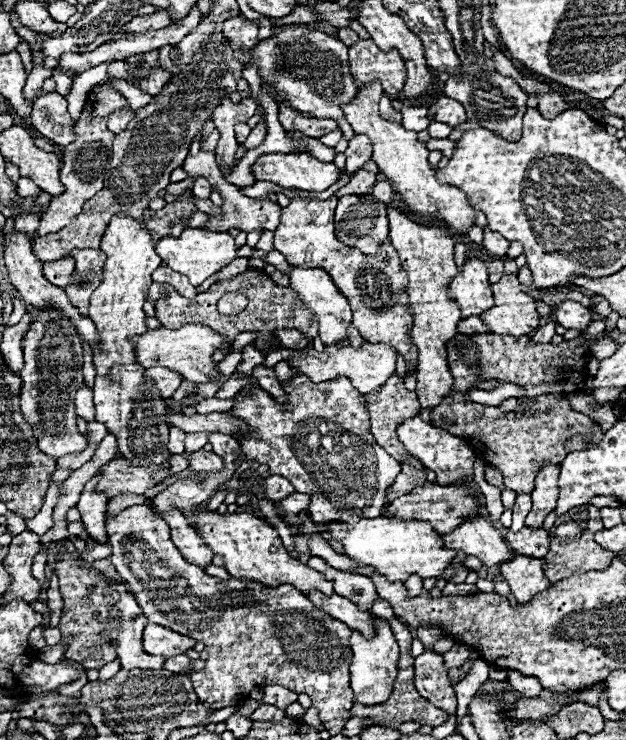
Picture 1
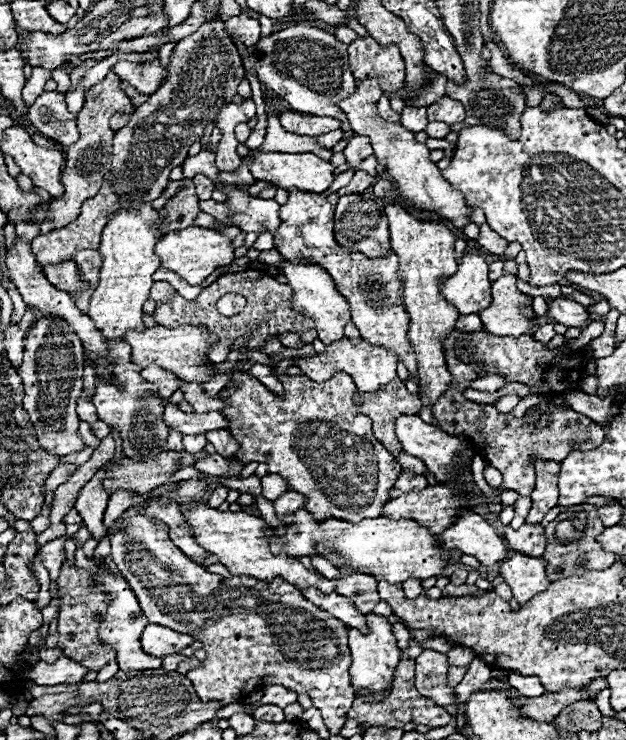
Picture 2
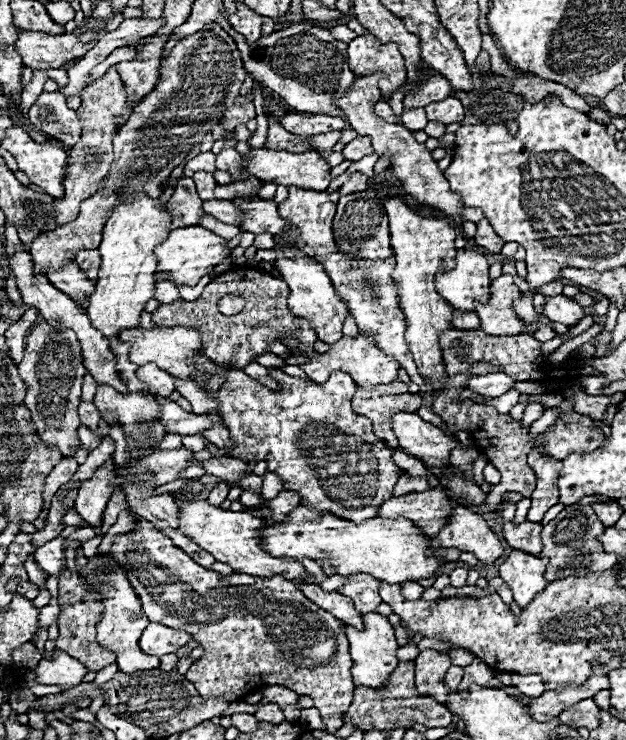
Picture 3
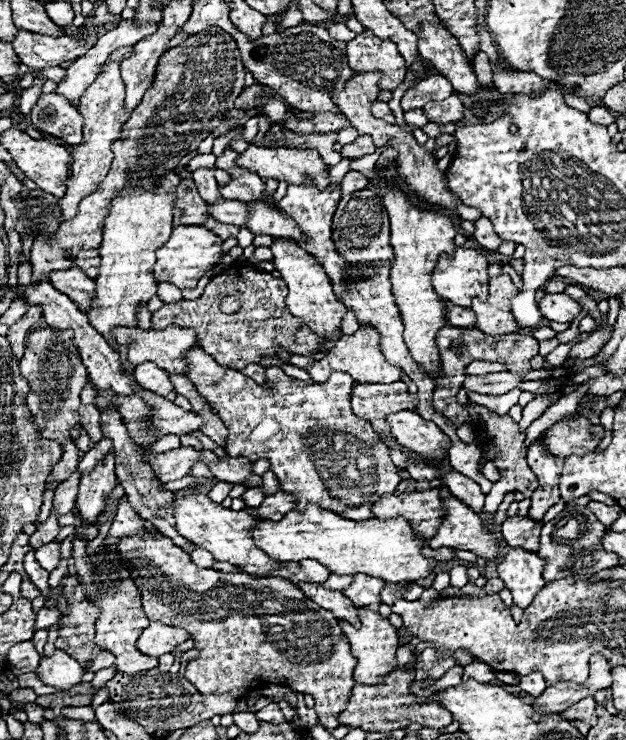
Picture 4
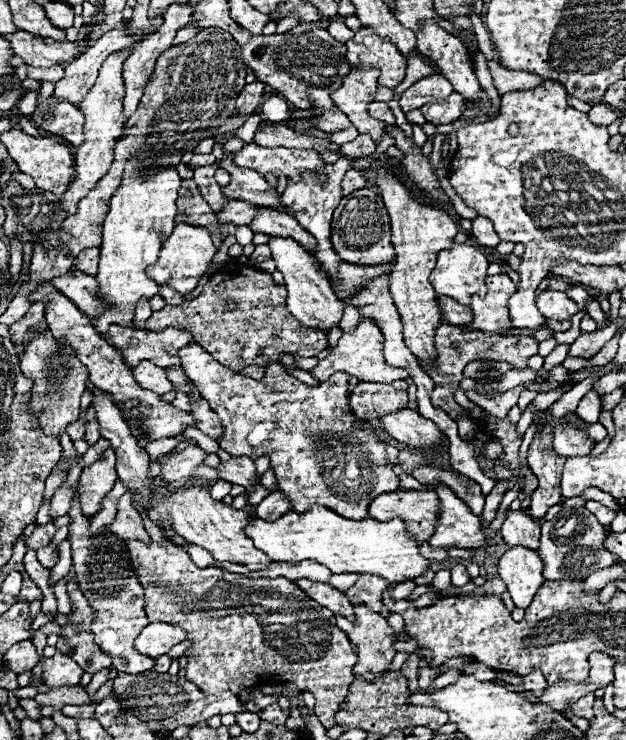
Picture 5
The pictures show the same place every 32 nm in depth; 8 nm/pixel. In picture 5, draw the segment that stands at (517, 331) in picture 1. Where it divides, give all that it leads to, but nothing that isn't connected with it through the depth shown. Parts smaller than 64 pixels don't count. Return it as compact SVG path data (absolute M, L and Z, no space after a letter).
M508 274L486 276L488 294L484 298L472 298L470 312L472 322L464 324L464 330L482 330L486 334L504 334L510 330L508 298L516 292L516 284Z

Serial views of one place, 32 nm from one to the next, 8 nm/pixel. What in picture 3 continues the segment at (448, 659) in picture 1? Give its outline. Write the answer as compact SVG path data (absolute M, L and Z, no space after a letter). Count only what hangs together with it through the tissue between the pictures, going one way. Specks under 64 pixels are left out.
M452 650L450 658L454 666L468 666L474 660L474 654L470 654L468 650Z

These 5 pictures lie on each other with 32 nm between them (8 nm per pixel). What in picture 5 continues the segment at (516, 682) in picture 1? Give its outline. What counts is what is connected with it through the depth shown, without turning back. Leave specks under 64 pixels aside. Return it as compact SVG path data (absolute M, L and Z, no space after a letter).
M534 670L534 672L530 672L528 676L524 676L522 688L524 688L526 692L532 692L534 696L542 696L544 690L546 690L546 680L544 680L542 672L540 672L540 670Z

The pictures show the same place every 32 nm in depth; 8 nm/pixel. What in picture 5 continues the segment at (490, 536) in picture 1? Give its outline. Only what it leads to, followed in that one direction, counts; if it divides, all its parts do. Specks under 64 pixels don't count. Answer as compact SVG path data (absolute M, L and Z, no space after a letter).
M442 482L428 486L438 494L438 520L434 534L428 540L432 548L478 548L488 552L488 536L480 528L480 518L470 512L470 508L456 498L456 494Z

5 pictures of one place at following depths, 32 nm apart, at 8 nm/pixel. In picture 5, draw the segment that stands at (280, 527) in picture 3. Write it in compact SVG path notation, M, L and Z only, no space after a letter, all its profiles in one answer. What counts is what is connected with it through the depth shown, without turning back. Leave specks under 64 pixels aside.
M314 504L306 514L290 510L278 520L250 518L244 530L246 536L254 540L258 550L262 550L274 562L298 564L302 560L312 560L324 564L334 574L374 574L382 576L390 584L400 580L414 580L416 576L424 574L432 562L418 554L420 544L408 538L400 518L392 518L388 522L378 522L374 518L348 520L318 504Z

